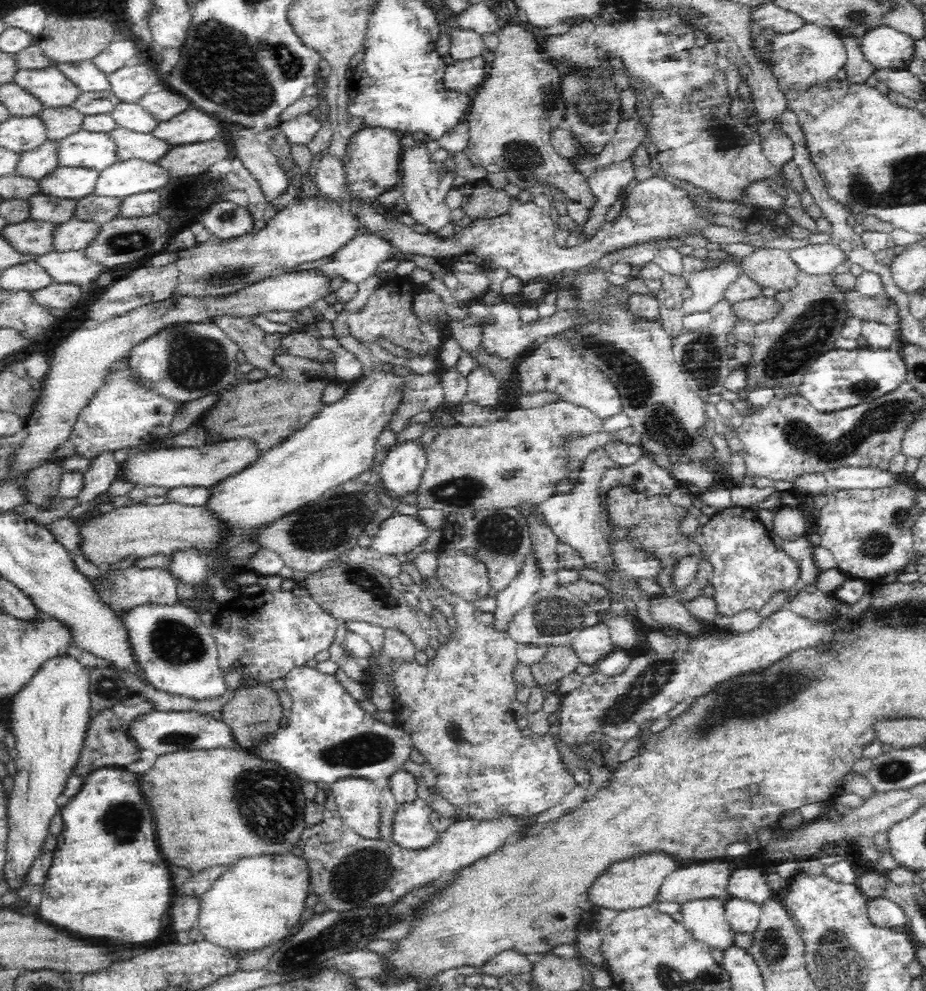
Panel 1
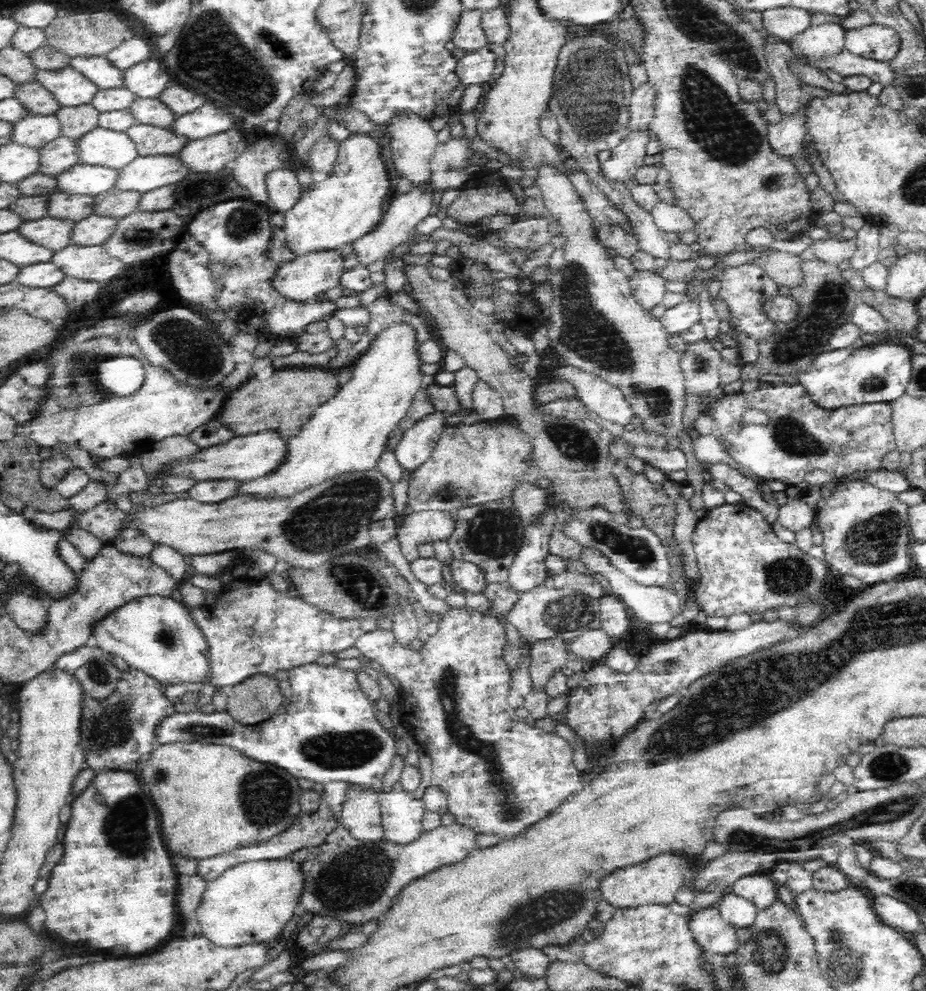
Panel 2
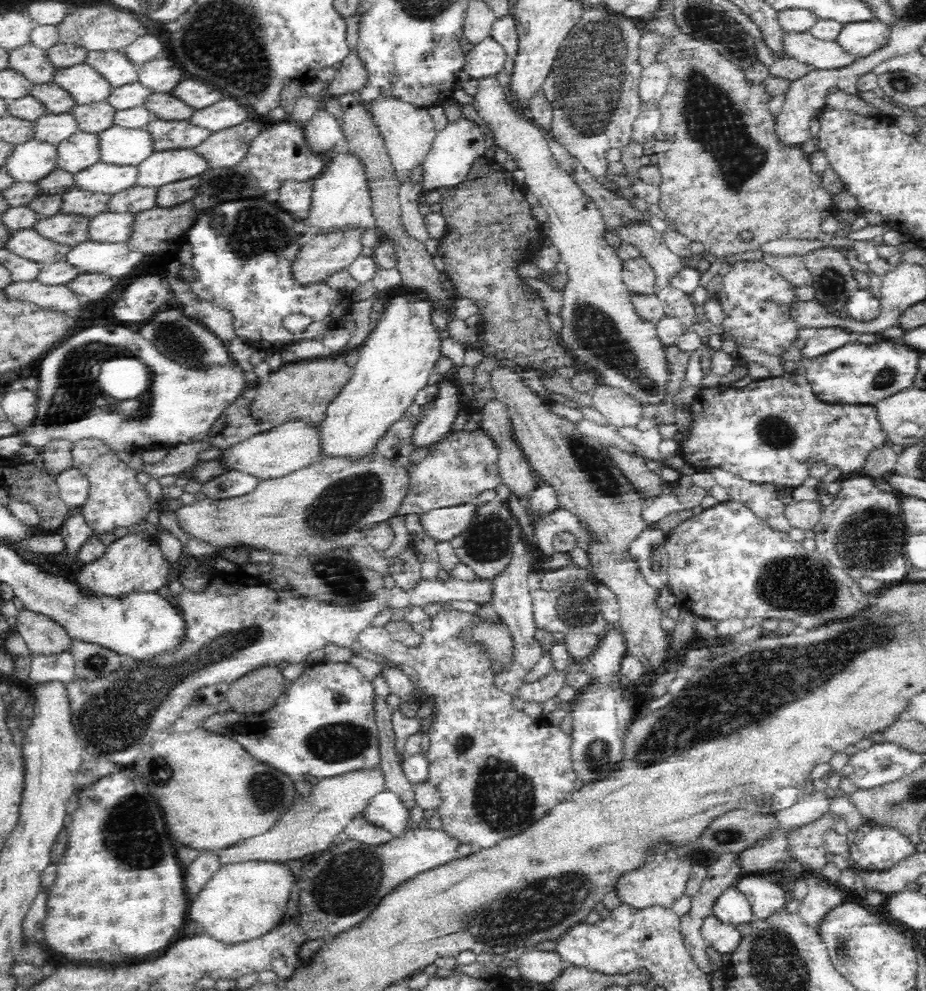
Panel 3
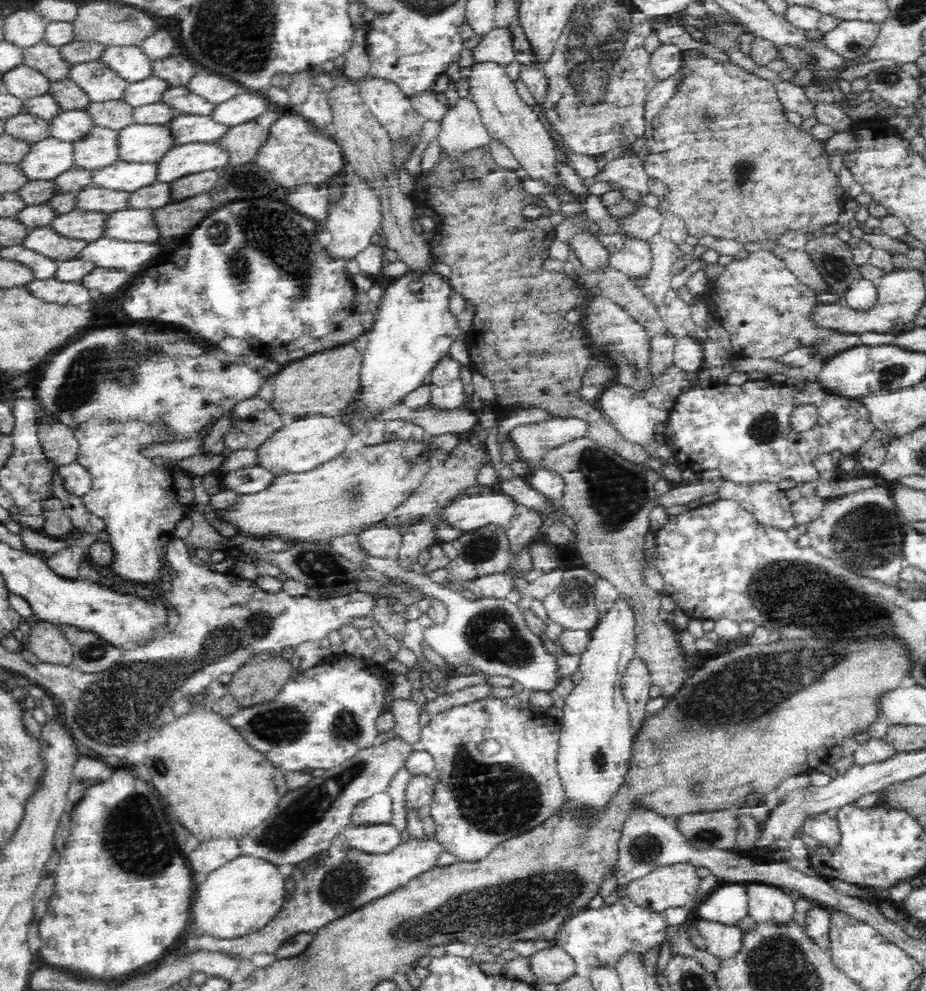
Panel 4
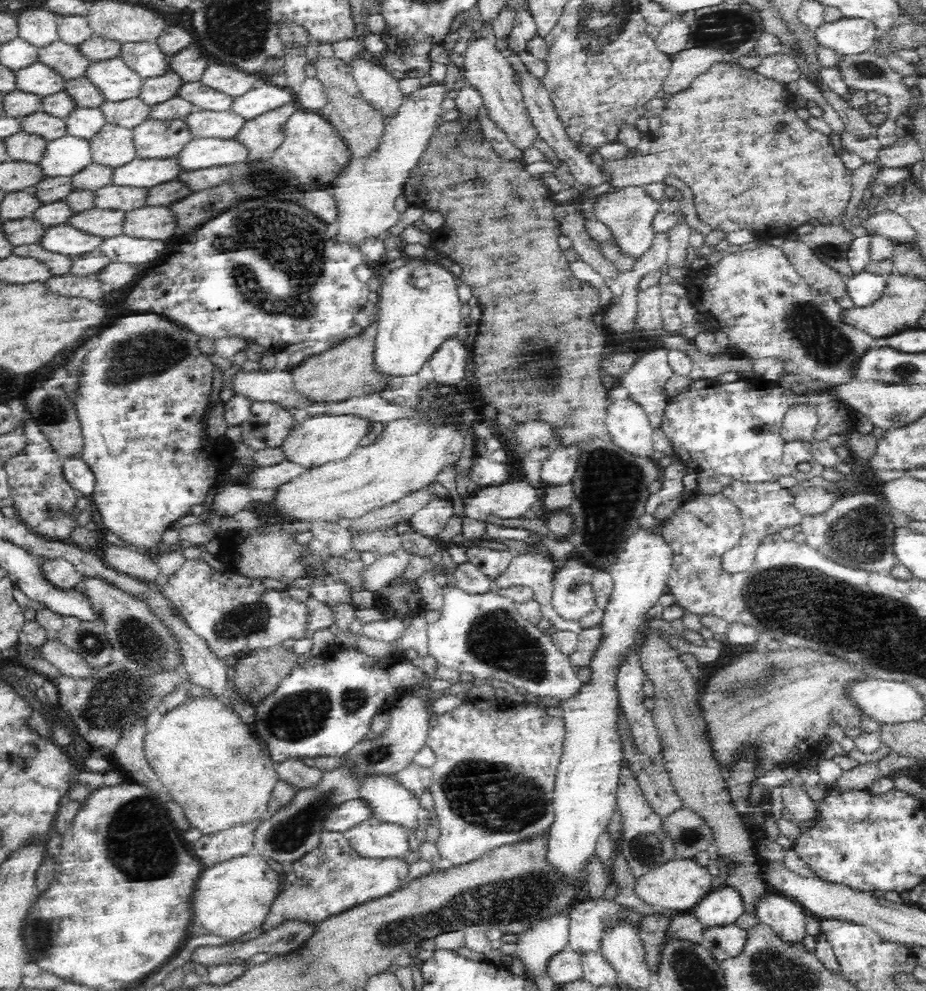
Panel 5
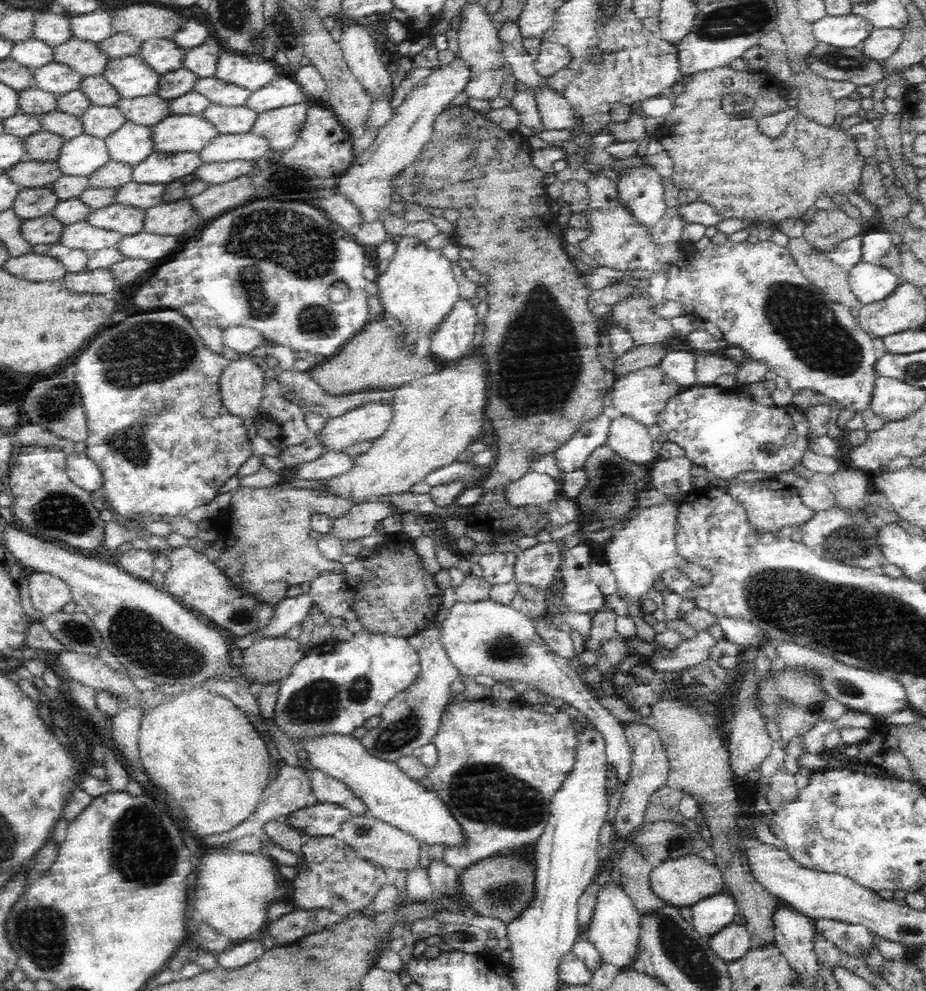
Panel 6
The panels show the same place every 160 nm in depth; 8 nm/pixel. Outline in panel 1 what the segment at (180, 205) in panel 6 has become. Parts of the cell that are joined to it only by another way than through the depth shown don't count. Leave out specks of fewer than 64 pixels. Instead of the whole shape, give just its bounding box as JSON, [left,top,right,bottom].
[54,216,101,252]

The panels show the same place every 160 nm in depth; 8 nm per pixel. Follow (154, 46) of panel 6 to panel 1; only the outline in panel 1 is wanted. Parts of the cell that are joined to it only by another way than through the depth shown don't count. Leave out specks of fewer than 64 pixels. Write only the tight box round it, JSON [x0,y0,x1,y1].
[56,60,110,92]

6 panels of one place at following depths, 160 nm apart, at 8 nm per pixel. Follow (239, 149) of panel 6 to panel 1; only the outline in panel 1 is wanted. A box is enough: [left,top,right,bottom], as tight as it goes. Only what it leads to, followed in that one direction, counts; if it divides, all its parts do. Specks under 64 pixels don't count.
[94,159,170,197]

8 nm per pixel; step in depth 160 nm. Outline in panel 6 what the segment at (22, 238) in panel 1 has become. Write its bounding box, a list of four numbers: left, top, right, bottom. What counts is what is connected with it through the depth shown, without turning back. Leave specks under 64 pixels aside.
[86,203,148,236]

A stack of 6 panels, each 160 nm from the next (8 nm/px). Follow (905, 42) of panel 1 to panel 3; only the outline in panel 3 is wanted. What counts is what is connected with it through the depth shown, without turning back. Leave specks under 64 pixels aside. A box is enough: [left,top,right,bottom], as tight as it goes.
[835,21,889,59]

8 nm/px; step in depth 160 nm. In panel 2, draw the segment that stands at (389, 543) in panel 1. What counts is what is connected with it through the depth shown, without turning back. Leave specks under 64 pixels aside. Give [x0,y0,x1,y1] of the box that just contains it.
[396,511,456,562]

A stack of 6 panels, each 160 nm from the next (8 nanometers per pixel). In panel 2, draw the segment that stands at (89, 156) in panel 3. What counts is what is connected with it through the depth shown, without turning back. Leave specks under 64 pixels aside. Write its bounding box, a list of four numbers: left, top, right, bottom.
[40,136,80,175]

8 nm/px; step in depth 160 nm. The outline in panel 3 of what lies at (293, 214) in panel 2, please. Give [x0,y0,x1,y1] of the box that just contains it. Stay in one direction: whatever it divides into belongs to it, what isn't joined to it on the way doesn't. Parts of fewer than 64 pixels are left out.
[303,152,375,233]

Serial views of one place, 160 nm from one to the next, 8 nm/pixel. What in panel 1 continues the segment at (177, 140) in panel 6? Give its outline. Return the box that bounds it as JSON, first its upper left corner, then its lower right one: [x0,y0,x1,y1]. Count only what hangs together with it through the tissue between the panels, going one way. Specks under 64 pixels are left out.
[60,129,119,172]

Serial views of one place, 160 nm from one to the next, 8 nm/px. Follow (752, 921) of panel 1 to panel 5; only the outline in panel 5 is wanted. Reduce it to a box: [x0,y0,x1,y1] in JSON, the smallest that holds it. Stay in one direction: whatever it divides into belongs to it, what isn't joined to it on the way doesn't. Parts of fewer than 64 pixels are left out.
[693,883,745,929]

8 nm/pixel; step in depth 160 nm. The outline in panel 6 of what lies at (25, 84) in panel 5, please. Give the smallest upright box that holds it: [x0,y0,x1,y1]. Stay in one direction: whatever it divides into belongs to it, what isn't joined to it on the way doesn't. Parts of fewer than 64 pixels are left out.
[35,62,83,95]

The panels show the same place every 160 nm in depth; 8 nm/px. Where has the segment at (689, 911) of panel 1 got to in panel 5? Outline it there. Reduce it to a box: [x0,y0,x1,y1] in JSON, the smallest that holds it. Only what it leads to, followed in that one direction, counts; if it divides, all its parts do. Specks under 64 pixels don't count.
[703,924,748,962]

